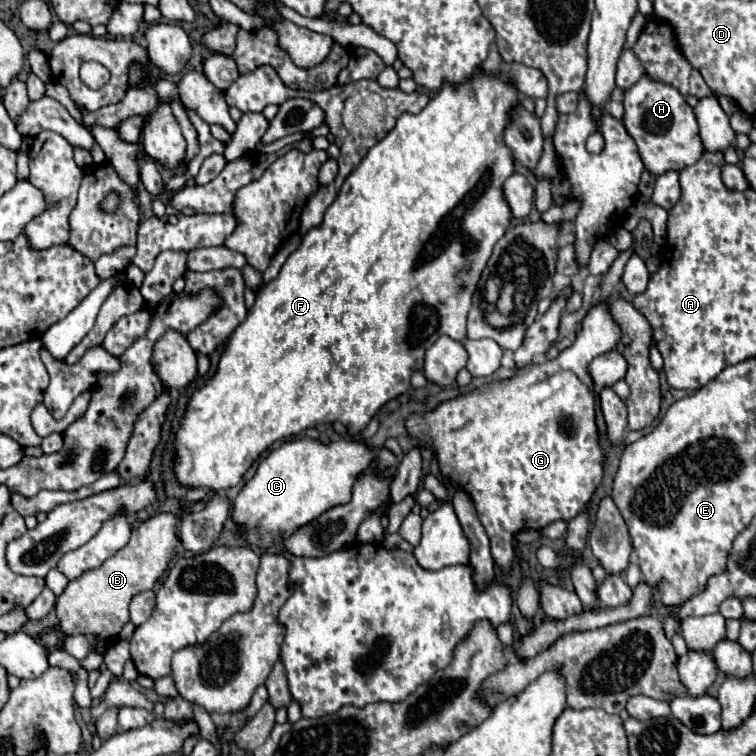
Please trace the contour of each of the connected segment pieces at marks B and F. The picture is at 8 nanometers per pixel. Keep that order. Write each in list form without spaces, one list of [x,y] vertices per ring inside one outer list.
[[[162,512],[142,522],[132,530],[130,542],[110,556],[100,568],[88,570],[78,580],[68,582],[66,590],[56,600],[56,614],[60,620],[60,630],[66,636],[76,634],[98,634],[112,642],[118,638],[120,628],[130,620],[128,604],[134,594],[152,590],[160,576],[166,572],[168,562],[178,554],[180,520],[172,512]]]
[[[476,76],[458,88],[444,84],[420,114],[402,114],[396,126],[374,148],[370,148],[370,152],[360,162],[360,168],[348,176],[344,190],[340,188],[336,200],[326,210],[322,224],[304,236],[300,248],[292,252],[280,268],[280,274],[256,292],[256,302],[248,310],[246,320],[228,338],[214,376],[210,376],[206,384],[190,396],[174,440],[174,476],[180,486],[208,488],[214,492],[232,488],[242,480],[246,470],[266,448],[270,448],[276,440],[296,436],[306,428],[340,422],[350,436],[362,432],[382,404],[410,388],[412,372],[422,368],[424,354],[438,336],[446,334],[454,340],[462,340],[466,336],[466,316],[472,304],[472,294],[480,280],[480,272],[484,270],[496,240],[500,240],[500,236],[504,236],[508,230],[512,218],[502,194],[502,184],[512,174],[514,164],[512,154],[502,140],[502,132],[508,124],[514,104],[518,104],[518,90],[500,76]]]

